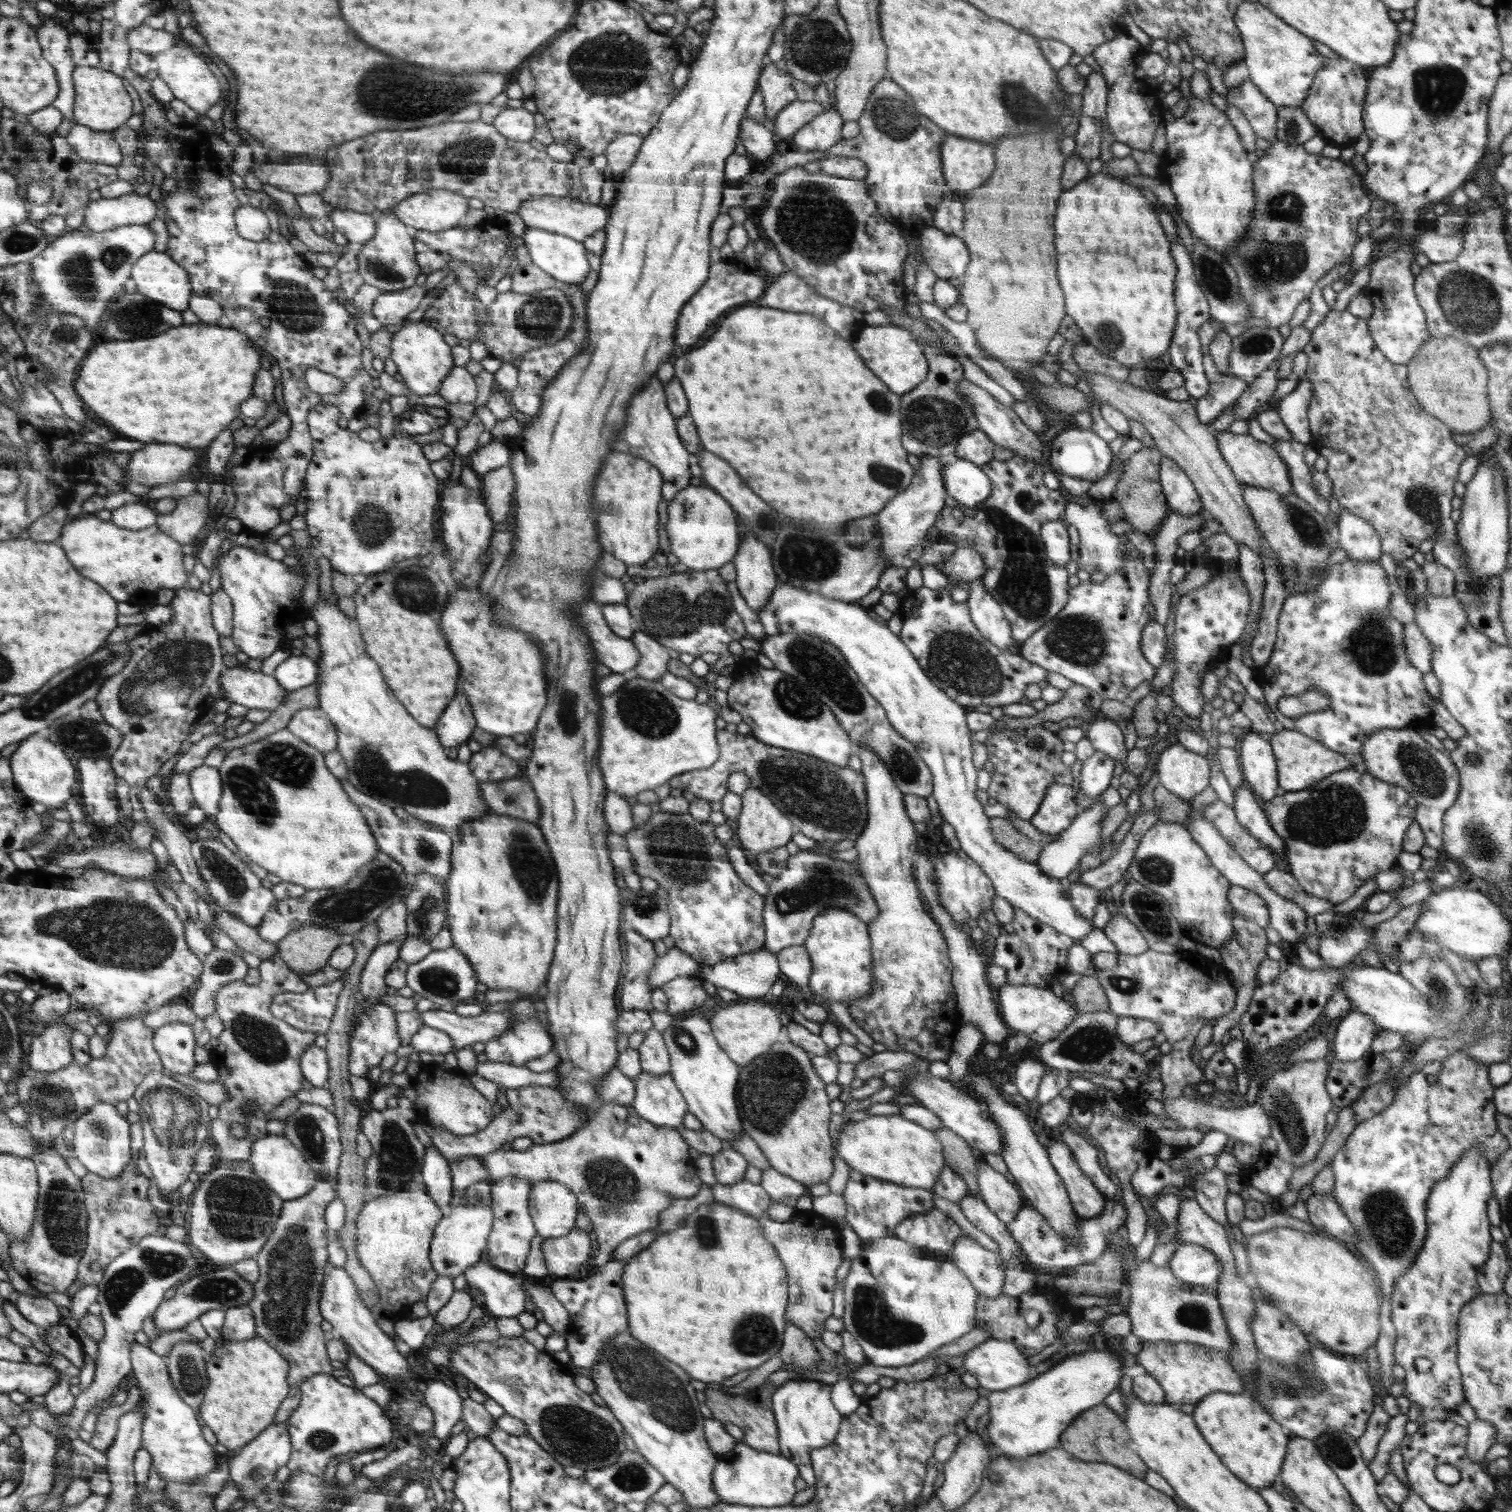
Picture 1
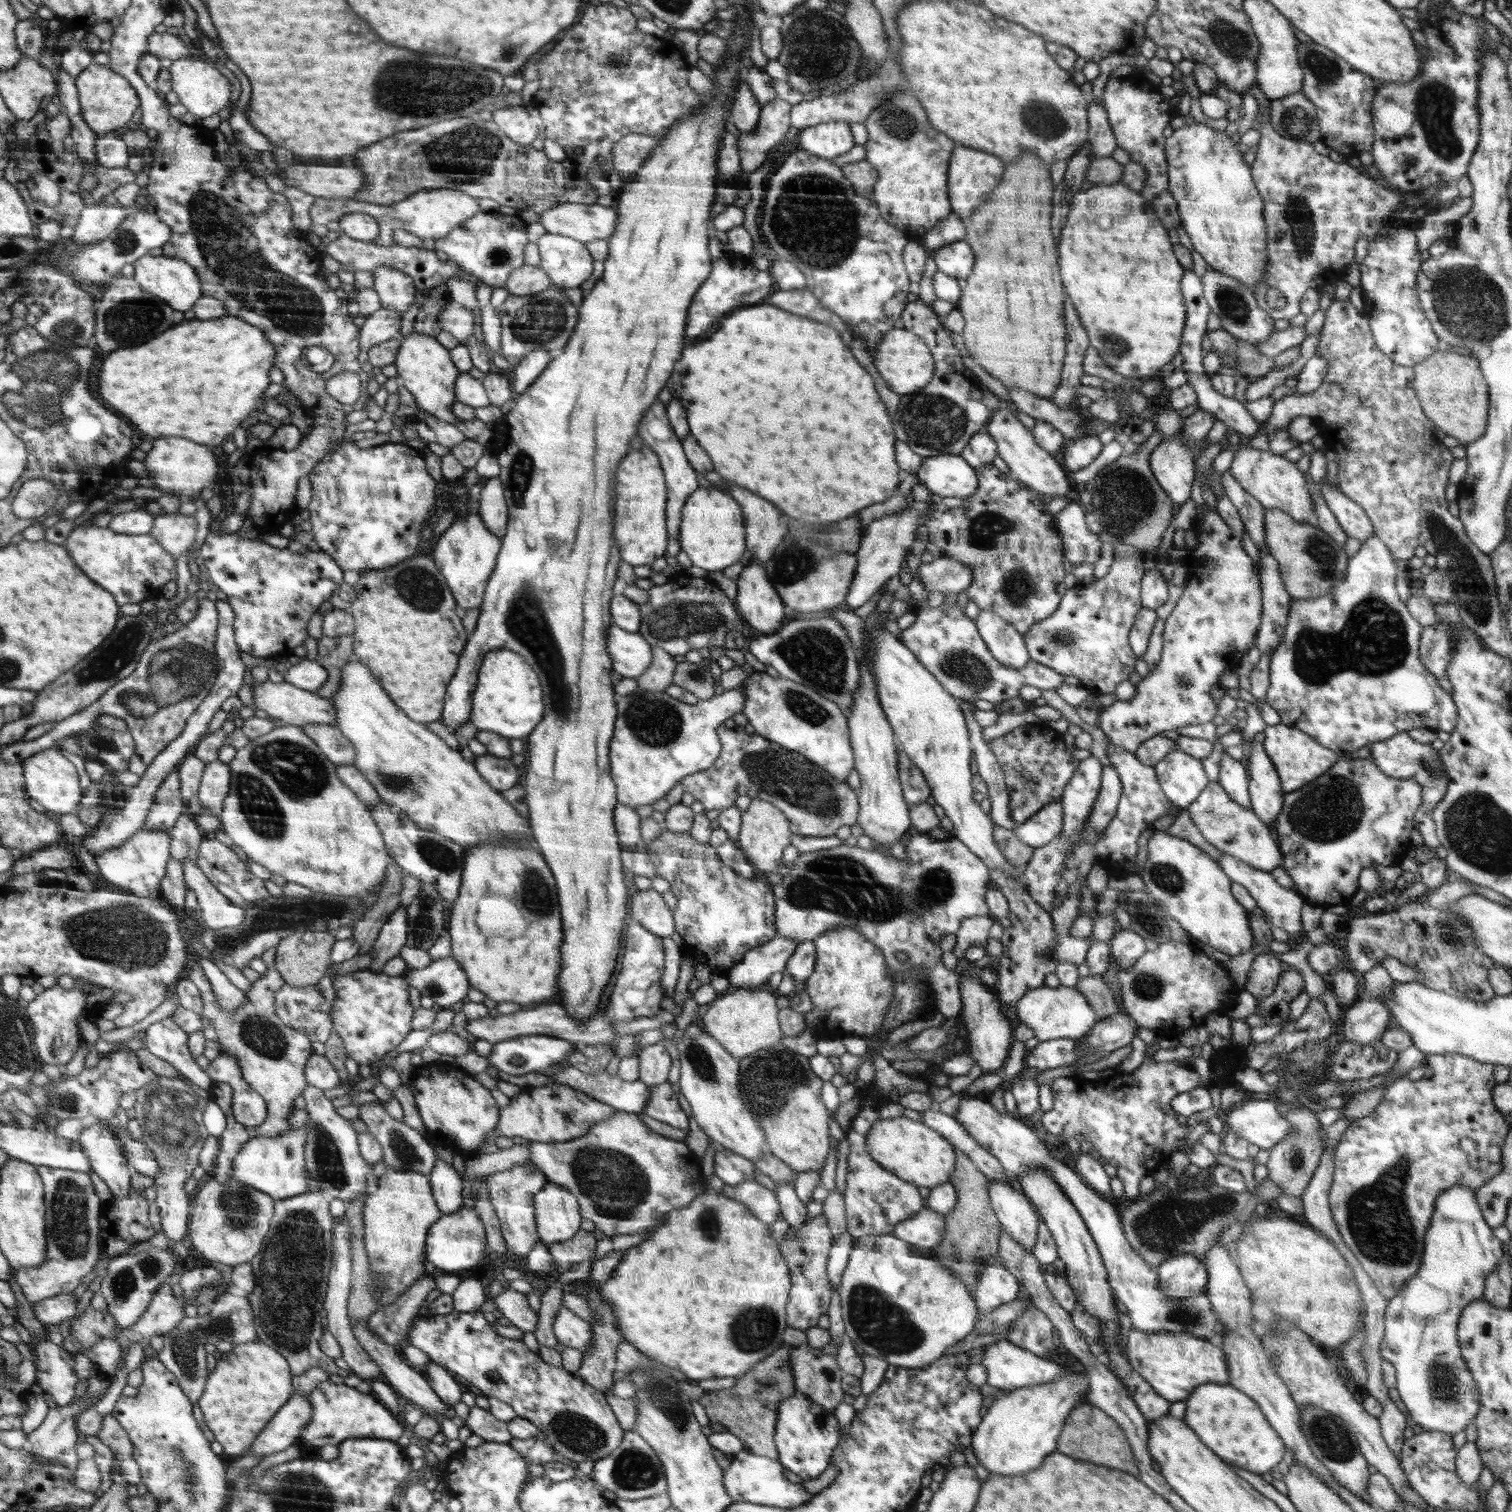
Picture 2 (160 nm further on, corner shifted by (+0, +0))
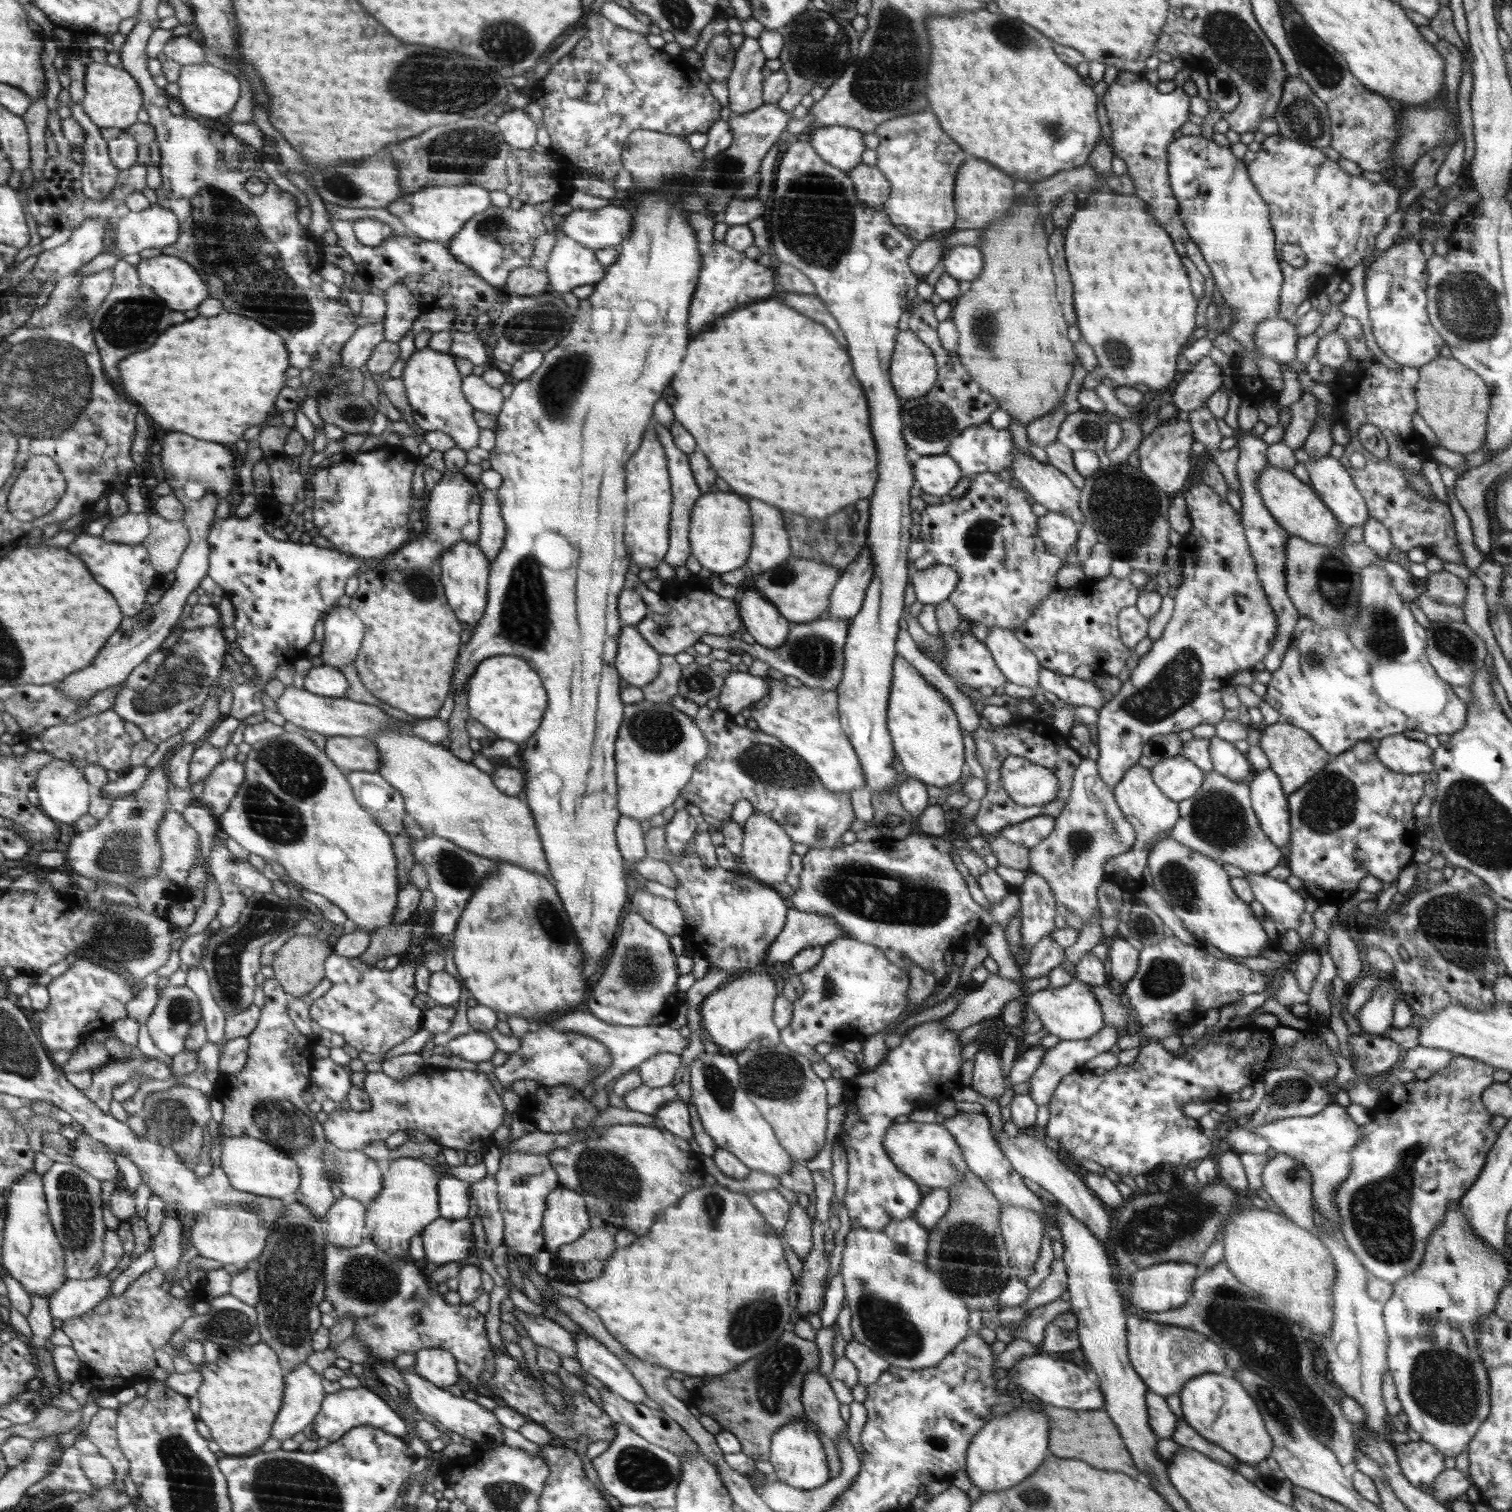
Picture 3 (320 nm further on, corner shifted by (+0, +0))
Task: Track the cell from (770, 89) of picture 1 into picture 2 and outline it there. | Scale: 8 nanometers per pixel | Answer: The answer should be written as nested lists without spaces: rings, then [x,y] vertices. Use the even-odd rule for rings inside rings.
[[[775,96],[772,102],[761,108],[761,116],[757,120],[755,131],[740,135],[737,141],[740,176],[760,168],[768,156],[768,150],[784,140],[784,134],[790,130],[790,108],[792,106],[788,102]]]

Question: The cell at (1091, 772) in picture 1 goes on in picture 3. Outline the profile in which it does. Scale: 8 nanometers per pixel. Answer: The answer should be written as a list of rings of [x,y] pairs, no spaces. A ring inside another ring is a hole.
[[[1084,758],[1074,773],[1072,790],[1067,800],[1066,809],[1056,817],[1054,831],[1036,846],[1029,846],[1028,869],[1037,872],[1040,876],[1044,876],[1050,888],[1052,888],[1055,901],[1064,904],[1070,912],[1080,916],[1082,922],[1086,923],[1093,918],[1093,914],[1100,914],[1101,916],[1097,888],[1100,888],[1100,885],[1105,880],[1105,862],[1130,850],[1134,843],[1134,828],[1122,816],[1113,790],[1101,779],[1096,762],[1089,758]]]

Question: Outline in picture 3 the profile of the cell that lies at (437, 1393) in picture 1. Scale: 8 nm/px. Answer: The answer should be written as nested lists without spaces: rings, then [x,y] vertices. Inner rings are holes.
[[[423,1348],[415,1352],[416,1362],[410,1369],[425,1377],[432,1384],[438,1385],[446,1390],[458,1381],[458,1367],[456,1359],[441,1348]]]

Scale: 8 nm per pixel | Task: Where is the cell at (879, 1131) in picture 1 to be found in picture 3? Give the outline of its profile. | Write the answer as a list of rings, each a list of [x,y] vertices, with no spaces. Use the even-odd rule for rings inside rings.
[[[907,1121],[890,1126],[885,1135],[886,1154],[906,1176],[930,1189],[952,1187],[969,1171],[962,1148],[944,1125],[934,1122]]]

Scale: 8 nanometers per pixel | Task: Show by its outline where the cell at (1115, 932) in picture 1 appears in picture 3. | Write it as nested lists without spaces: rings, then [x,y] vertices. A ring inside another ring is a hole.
[[[1117,935],[1109,942],[1108,956],[1112,960],[1111,983],[1125,986],[1139,968],[1139,951]]]

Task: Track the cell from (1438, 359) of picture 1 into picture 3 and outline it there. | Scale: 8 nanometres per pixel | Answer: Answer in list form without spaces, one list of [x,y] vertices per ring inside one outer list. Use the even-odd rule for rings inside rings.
[[[1442,355],[1418,369],[1419,381],[1415,386],[1417,412],[1436,434],[1439,446],[1461,455],[1483,448],[1487,439],[1491,391],[1480,375],[1454,357]]]

